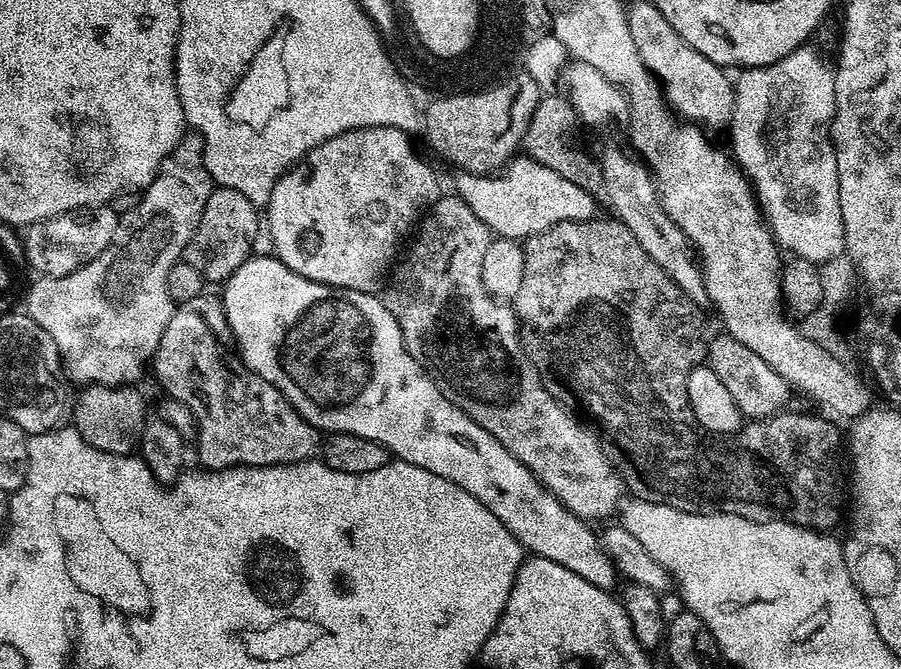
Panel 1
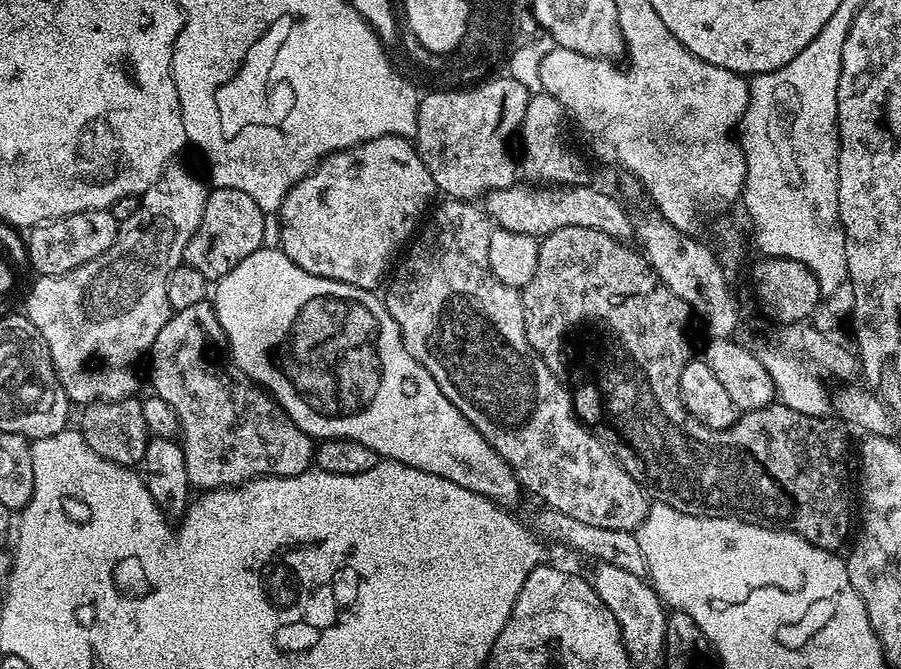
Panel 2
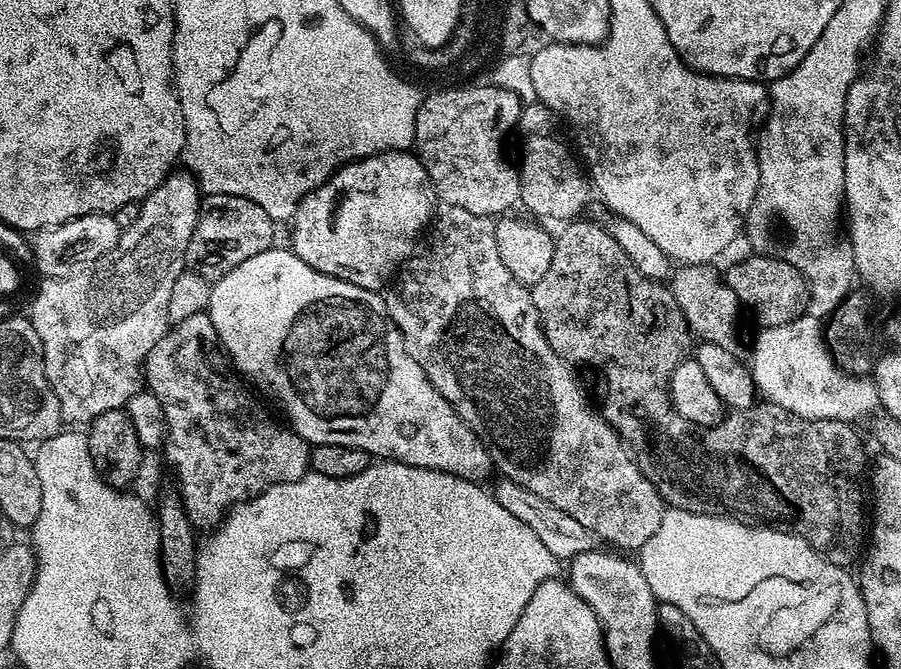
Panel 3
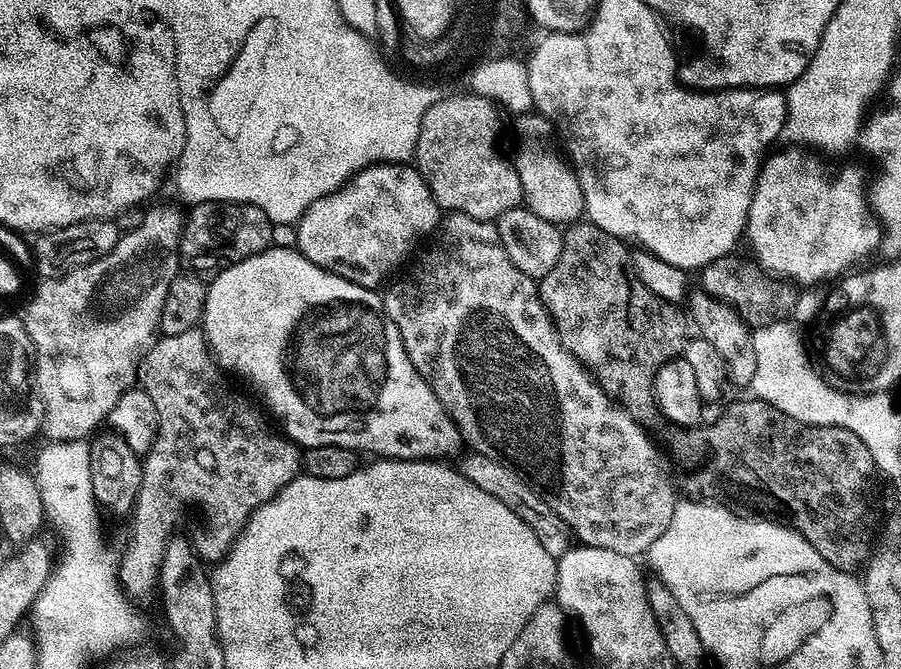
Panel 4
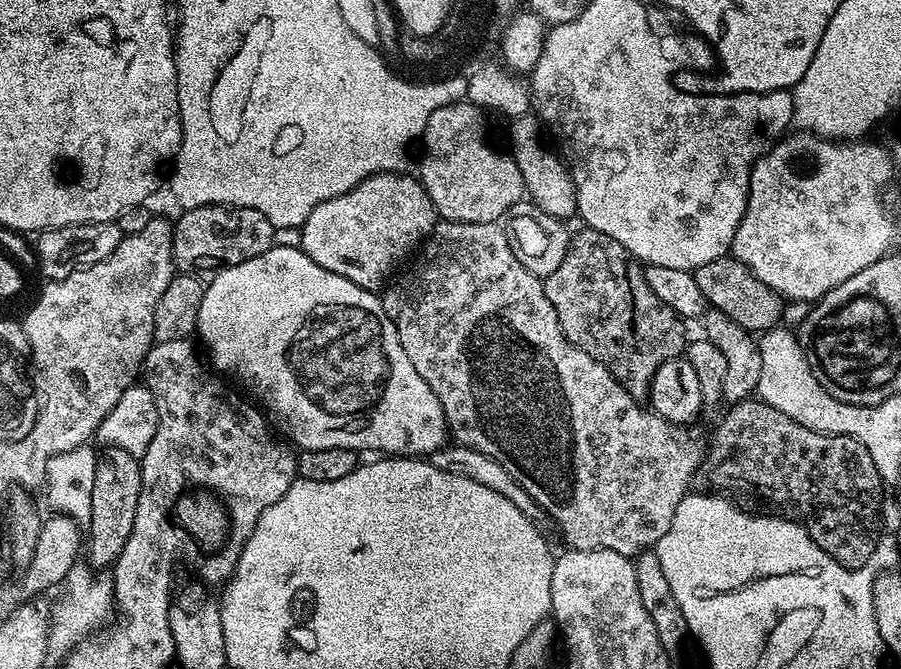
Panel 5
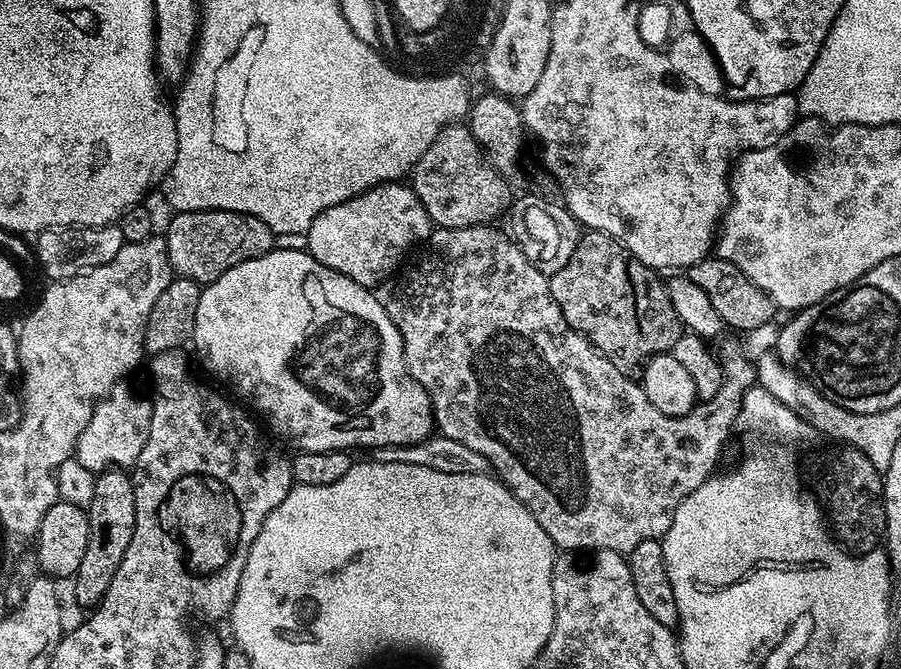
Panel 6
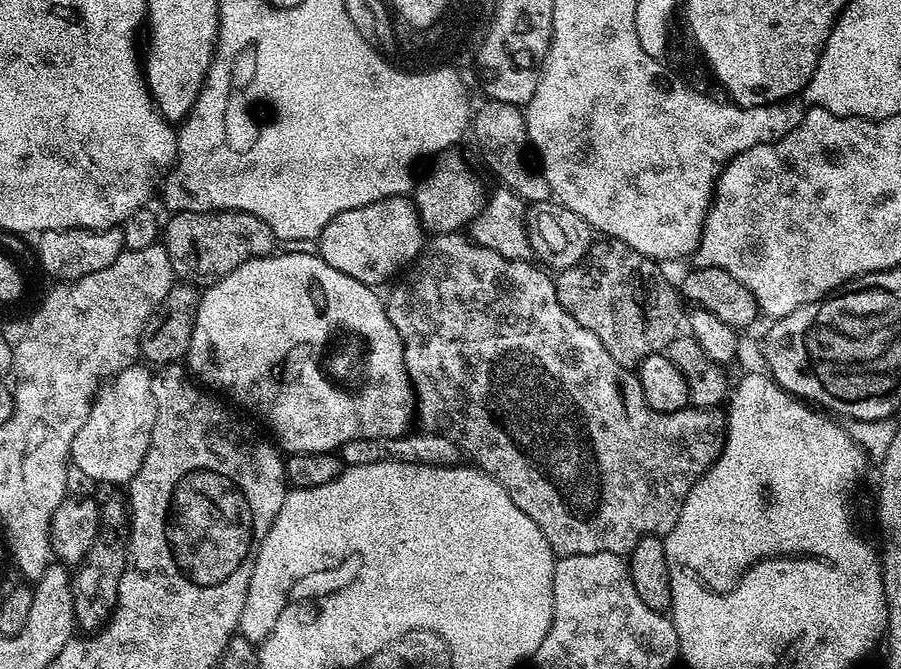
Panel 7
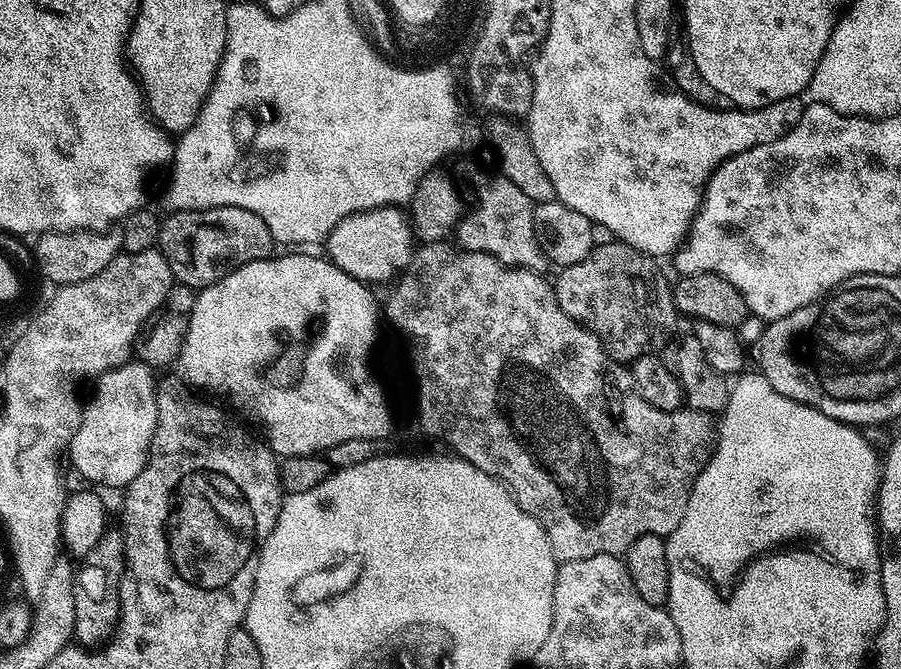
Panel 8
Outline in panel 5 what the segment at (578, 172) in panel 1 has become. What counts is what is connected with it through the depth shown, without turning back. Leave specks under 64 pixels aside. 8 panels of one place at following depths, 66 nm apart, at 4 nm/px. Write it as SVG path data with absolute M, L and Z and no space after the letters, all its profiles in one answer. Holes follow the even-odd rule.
M527 114L524 116L519 116L516 119L513 119L511 121L511 128L510 128L510 140L512 142L512 150L510 150L511 157L517 164L522 176L523 176L523 184L524 184L524 189L525 193L527 194L527 197L531 198L531 200L535 203L533 204L539 211L546 213L548 216L552 216L556 219L563 219L563 220L568 220L570 219L569 217L572 215L574 216L577 211L576 211L576 206L577 206L577 196L576 196L576 187L573 184L572 176L568 172L568 167L567 165L561 160L561 157L555 152L554 153L550 152L543 144L542 142L542 136L540 134L540 128L542 132L542 124L541 121L532 114Z

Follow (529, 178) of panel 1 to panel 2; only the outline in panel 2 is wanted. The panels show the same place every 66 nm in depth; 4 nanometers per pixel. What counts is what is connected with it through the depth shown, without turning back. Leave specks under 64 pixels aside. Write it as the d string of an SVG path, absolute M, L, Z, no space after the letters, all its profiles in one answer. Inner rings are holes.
M516 182L510 188L498 189L488 193L486 211L493 225L537 238L549 236L554 230L562 230L566 226L586 226L586 230L602 230L602 234L610 234L615 240L628 242L633 239L633 217L631 215L628 217L627 210L610 193L603 192L600 188L594 188L595 186L587 184L576 187L527 186L528 188L523 188L521 184Z

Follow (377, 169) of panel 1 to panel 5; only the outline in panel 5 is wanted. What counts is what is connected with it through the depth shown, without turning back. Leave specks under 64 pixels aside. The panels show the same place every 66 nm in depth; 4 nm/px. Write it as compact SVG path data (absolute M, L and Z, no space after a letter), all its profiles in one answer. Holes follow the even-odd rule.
M379 172L376 176L365 176L362 183L354 186L354 190L314 206L314 210L310 210L310 218L306 218L306 222L300 228L302 251L314 262L318 262L318 266L358 286L369 290L383 289L389 279L387 276L395 270L396 263L412 247L415 249L417 245L427 240L432 235L433 226L438 222L436 207L430 202L423 184L415 175L408 175Z

